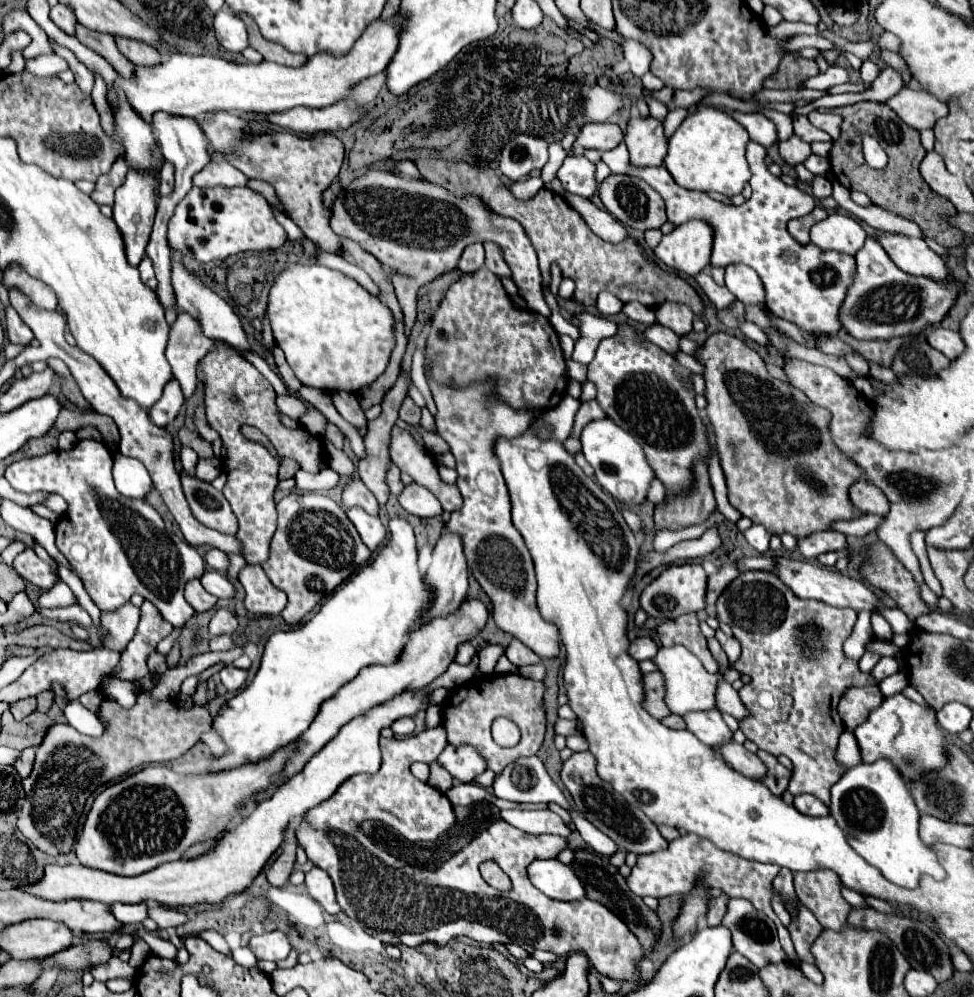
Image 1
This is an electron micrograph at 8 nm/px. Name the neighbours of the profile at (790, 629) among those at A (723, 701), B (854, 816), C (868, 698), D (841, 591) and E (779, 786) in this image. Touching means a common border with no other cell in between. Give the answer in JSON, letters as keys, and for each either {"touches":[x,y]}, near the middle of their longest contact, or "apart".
{"A":{"touches":[744,707]},"B":{"touches":[832,786]},"C":{"touches":[842,696]},"D":{"touches":[810,598]},"E":{"touches":[767,752]}}

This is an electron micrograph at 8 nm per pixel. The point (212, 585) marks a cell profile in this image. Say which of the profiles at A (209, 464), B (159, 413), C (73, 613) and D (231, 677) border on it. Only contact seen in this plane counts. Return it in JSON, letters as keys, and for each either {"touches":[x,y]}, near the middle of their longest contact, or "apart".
{"A":"apart","B":"apart","C":"apart","D":"apart"}

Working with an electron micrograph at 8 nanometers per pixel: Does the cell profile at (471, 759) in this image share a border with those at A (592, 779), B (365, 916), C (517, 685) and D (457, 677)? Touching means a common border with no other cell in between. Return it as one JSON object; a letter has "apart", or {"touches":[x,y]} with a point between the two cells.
{"A":"apart","B":{"touches":[442,750]},"C":{"touches":[474,747]},"D":"apart"}

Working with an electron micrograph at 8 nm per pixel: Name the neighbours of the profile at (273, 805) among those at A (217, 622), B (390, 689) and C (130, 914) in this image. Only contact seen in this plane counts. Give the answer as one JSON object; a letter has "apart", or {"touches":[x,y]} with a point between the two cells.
{"A":"apart","B":{"touches":[340,730]},"C":{"touches":[133,903]}}

